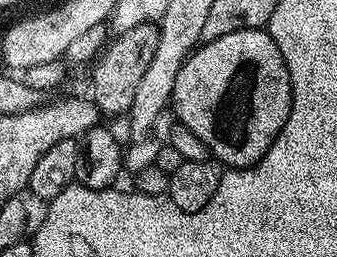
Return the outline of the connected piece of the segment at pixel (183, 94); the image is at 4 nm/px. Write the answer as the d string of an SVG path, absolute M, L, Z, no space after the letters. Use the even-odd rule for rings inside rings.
M267 29L230 32L230 36L218 36L218 40L197 45L174 80L170 103L171 113L176 113L175 121L190 128L208 146L211 157L228 168L243 168L260 161L278 132L282 132L291 107L292 77Z

